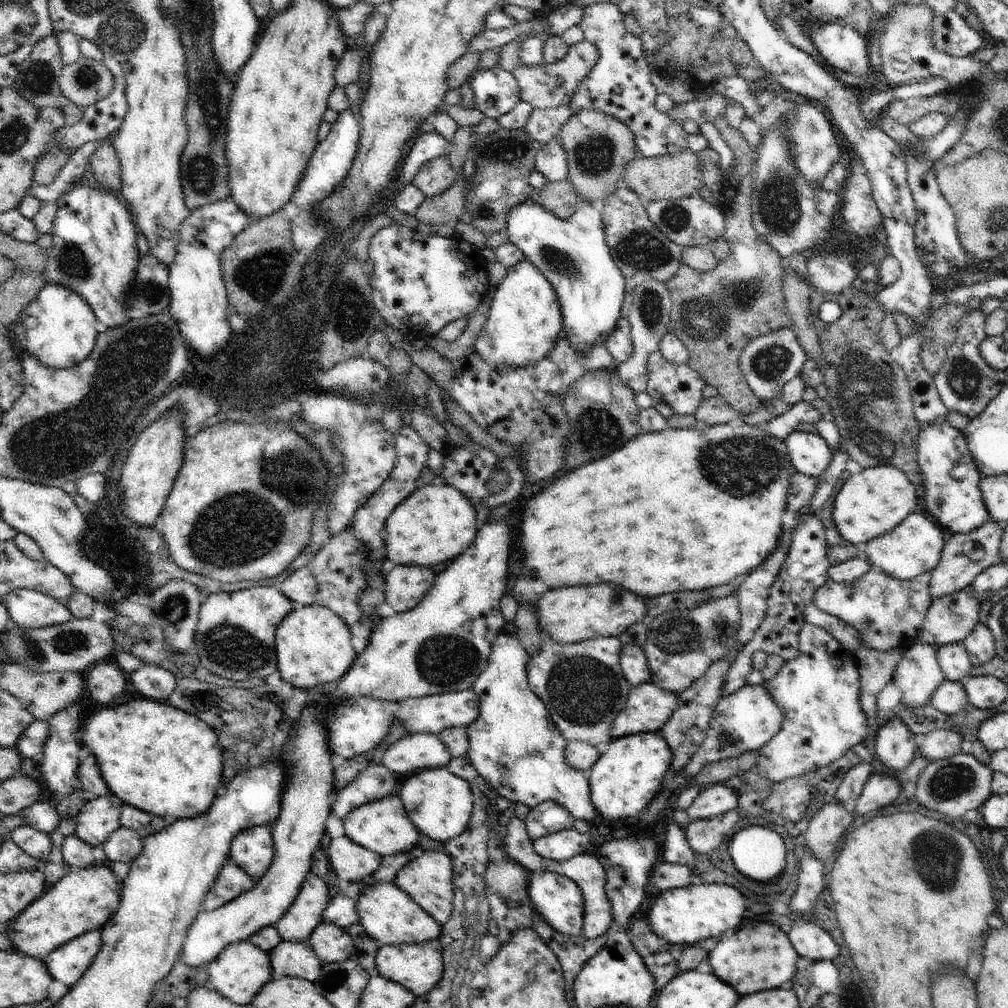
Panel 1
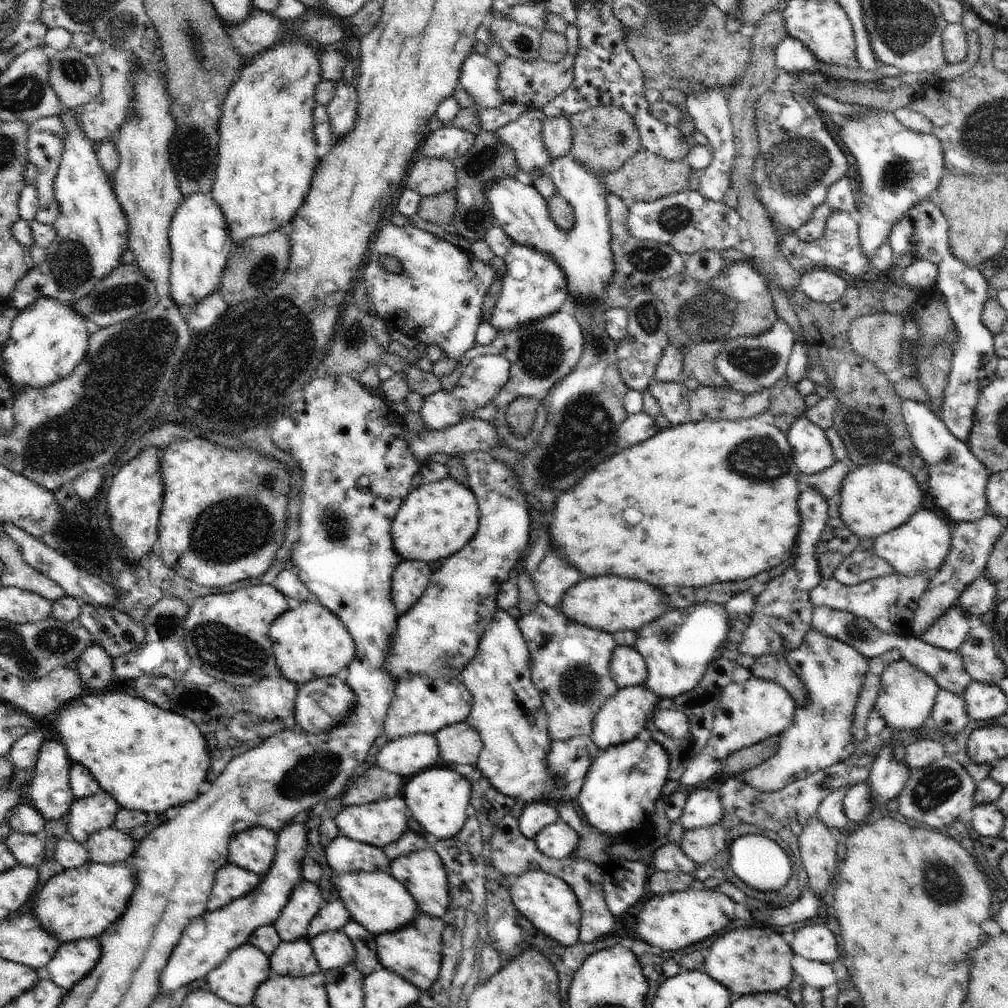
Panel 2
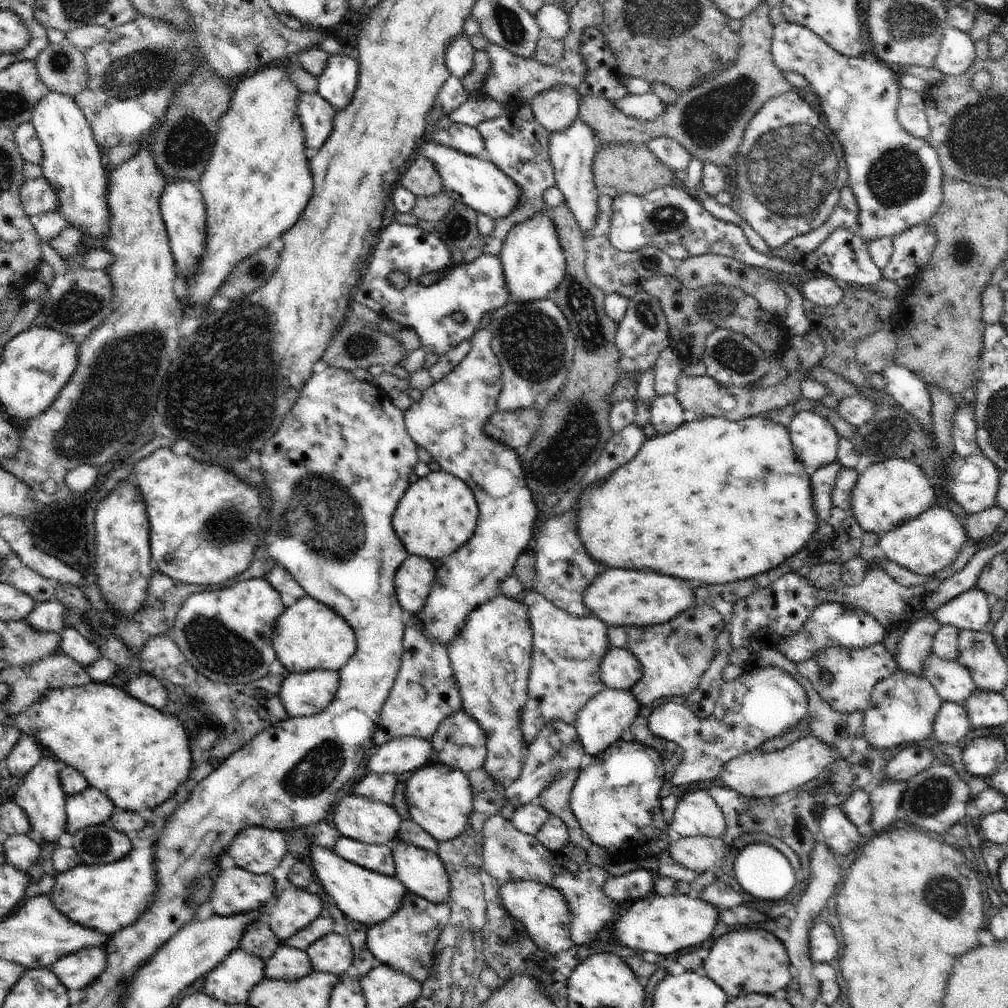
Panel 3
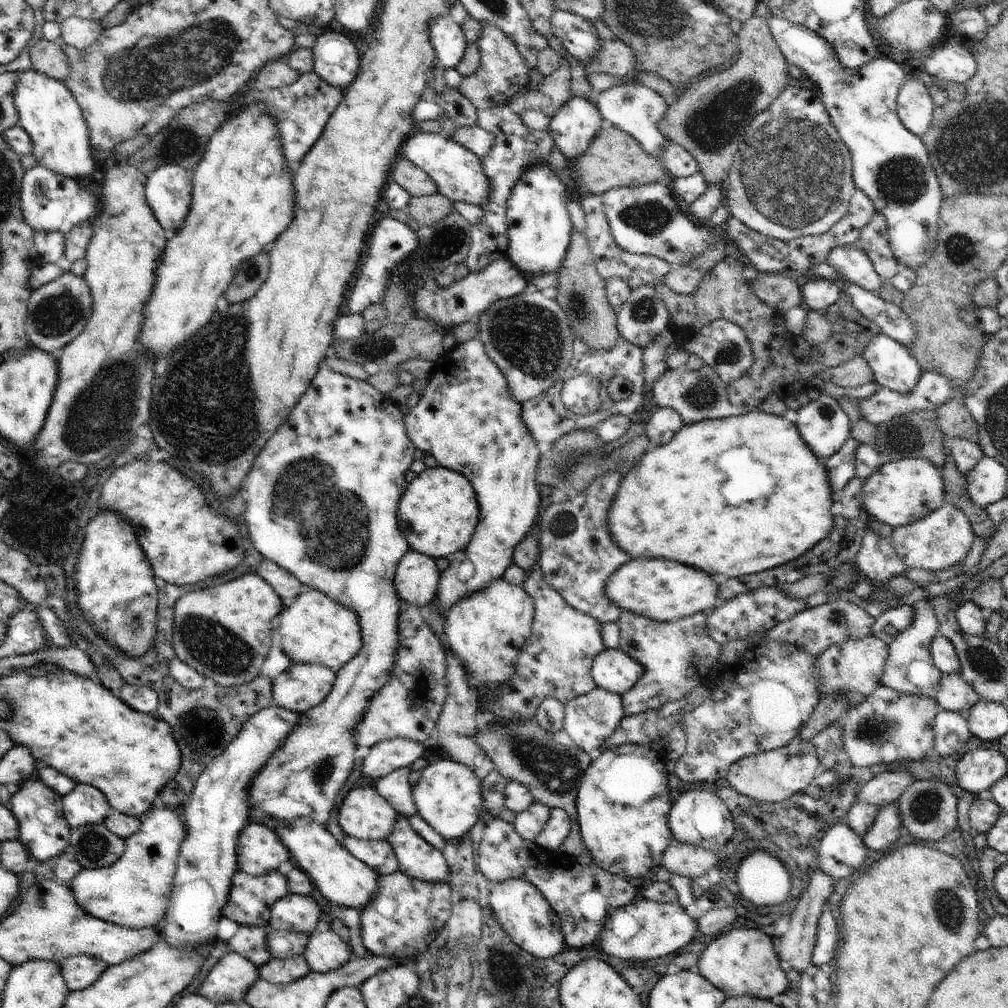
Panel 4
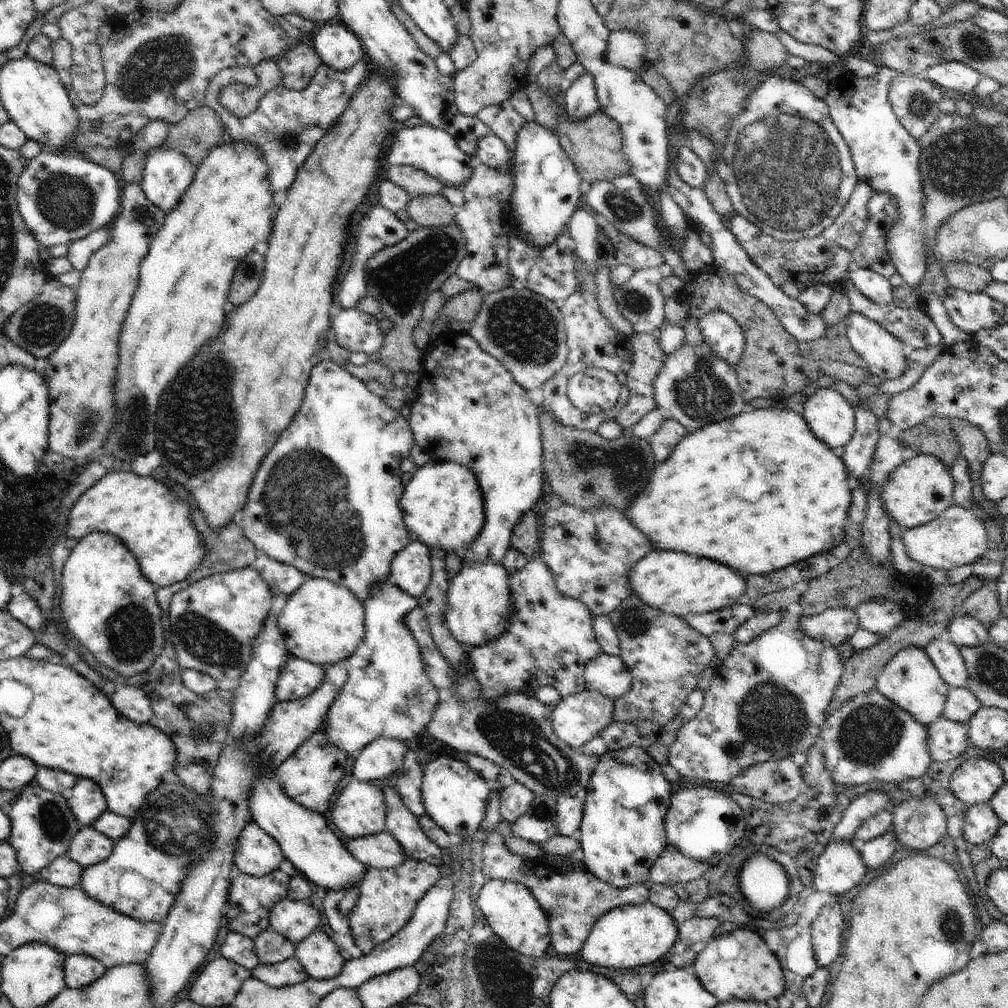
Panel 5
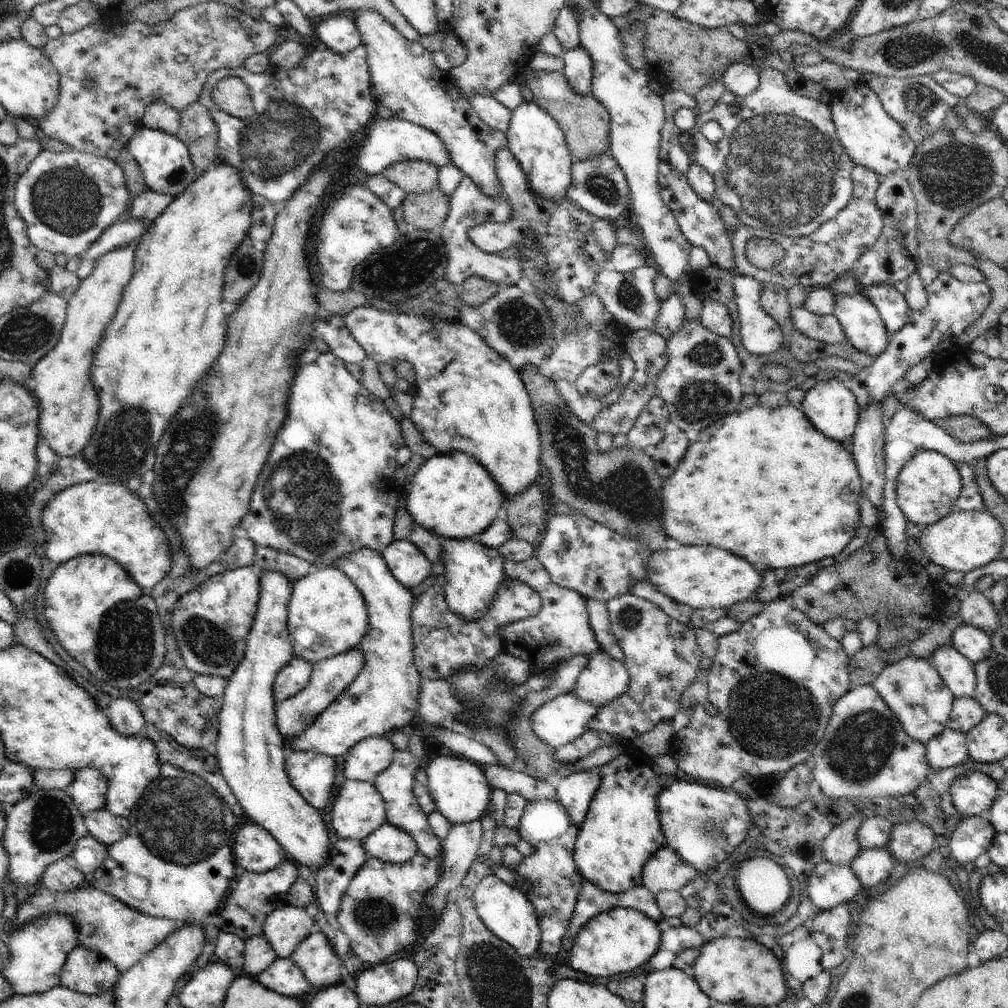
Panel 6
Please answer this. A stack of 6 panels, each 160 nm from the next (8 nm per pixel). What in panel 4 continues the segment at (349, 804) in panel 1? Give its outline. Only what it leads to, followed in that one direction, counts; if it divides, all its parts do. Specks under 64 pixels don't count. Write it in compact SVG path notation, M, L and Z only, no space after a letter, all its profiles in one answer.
M402 767L387 774L383 779L371 783L379 792L379 795L386 799L400 815L406 818L417 814L412 796L412 785L408 782L408 774L416 767Z

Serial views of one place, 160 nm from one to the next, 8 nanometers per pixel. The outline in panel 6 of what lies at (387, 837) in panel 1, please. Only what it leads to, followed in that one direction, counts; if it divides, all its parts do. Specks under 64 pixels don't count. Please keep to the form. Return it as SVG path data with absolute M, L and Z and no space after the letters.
M346 779L332 804L331 820L338 836L361 841L386 823L384 797L369 782Z

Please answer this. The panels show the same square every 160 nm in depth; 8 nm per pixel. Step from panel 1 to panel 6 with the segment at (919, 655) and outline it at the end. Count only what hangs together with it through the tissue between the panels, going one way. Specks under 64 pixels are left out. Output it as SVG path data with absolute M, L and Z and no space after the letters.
M871 684L852 689L836 701L824 736L816 745L811 765L813 777L819 782L821 788L821 797L832 800L866 800L874 804L878 798L884 796L899 797L910 794L932 771L926 758L925 744L909 737L894 711Z

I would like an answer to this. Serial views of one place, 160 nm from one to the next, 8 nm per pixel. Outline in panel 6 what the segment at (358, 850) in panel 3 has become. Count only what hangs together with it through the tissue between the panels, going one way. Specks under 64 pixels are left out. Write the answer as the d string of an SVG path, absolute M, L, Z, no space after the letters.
M388 822L362 839L361 843L368 858L380 859L388 864L404 864L418 852L415 840L407 832Z

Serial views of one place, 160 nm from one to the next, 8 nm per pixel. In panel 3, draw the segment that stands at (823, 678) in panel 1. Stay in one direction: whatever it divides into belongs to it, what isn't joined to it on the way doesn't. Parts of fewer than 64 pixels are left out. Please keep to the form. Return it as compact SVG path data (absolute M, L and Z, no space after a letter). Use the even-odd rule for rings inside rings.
M877 642L865 649L826 647L819 650L811 659L796 663L796 666L798 672L812 683L824 702L839 713L853 713L868 707L874 685L879 680L888 678L897 669L897 662L887 651L884 643ZM823 670L832 675L830 684L822 683L820 676ZM811 732L806 737L795 740L789 747L773 753L750 751L729 760L719 772L720 780L727 787L747 797L772 798L794 790L815 779L829 764L837 761L840 753L836 747L825 743Z

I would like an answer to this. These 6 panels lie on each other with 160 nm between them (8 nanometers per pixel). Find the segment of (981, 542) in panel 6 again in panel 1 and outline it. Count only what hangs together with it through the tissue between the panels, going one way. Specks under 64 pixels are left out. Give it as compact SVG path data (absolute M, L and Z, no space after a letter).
M910 514L889 534L877 537L862 547L862 557L873 568L901 580L911 580L916 576L933 572L940 562L946 542L946 531L928 520L924 514Z

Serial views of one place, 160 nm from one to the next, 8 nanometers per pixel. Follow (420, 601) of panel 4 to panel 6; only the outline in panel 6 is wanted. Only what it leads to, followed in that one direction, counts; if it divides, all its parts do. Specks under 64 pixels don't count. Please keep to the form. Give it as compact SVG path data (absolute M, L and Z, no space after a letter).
M394 540L382 557L396 580L407 589L420 586L431 575L432 563L413 542Z

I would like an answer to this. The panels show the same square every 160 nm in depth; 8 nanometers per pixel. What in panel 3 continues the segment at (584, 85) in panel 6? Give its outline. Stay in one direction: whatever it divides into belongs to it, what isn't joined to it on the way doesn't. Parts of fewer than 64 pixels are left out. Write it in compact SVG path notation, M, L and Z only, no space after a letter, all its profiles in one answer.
M576 119L569 129L549 136L549 153L554 171L555 186L564 195L568 208L572 211L586 242L586 233L597 225L599 217L599 193L593 169L594 157L599 150L595 132L583 120Z

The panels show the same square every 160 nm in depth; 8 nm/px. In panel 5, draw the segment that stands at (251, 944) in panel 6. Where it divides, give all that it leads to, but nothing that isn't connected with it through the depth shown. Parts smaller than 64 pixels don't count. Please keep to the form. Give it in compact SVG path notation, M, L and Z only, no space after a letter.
M268 928L254 938L255 955L260 965L273 965L295 956L297 944Z

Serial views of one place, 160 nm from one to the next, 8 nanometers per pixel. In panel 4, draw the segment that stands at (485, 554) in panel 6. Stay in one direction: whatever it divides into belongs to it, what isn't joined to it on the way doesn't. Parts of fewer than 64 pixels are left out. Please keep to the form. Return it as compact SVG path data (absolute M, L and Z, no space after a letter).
M503 577L492 581L485 589L480 589L469 597L460 599L449 610L443 630L444 641L464 664L465 673L473 677L472 684L477 690L477 704L486 696L492 701L493 697L496 697L501 690L501 685L506 685L515 675L517 657L532 632L534 613L535 604L532 597L528 596L522 587L511 585Z

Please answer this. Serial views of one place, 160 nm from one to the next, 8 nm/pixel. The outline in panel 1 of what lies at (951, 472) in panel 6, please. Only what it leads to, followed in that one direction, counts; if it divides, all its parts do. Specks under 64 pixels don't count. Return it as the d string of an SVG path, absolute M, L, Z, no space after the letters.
M881 465L864 469L846 480L836 493L832 520L840 536L849 544L865 546L877 537L897 528L918 504L915 485L906 474L894 466Z

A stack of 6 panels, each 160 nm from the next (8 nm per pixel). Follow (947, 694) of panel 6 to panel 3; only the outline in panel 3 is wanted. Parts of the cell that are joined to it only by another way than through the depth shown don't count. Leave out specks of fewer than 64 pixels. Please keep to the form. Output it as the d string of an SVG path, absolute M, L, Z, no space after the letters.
M934 615L914 620L905 630L894 656L897 668L911 675L922 675L924 659L930 655L934 635L941 626Z

